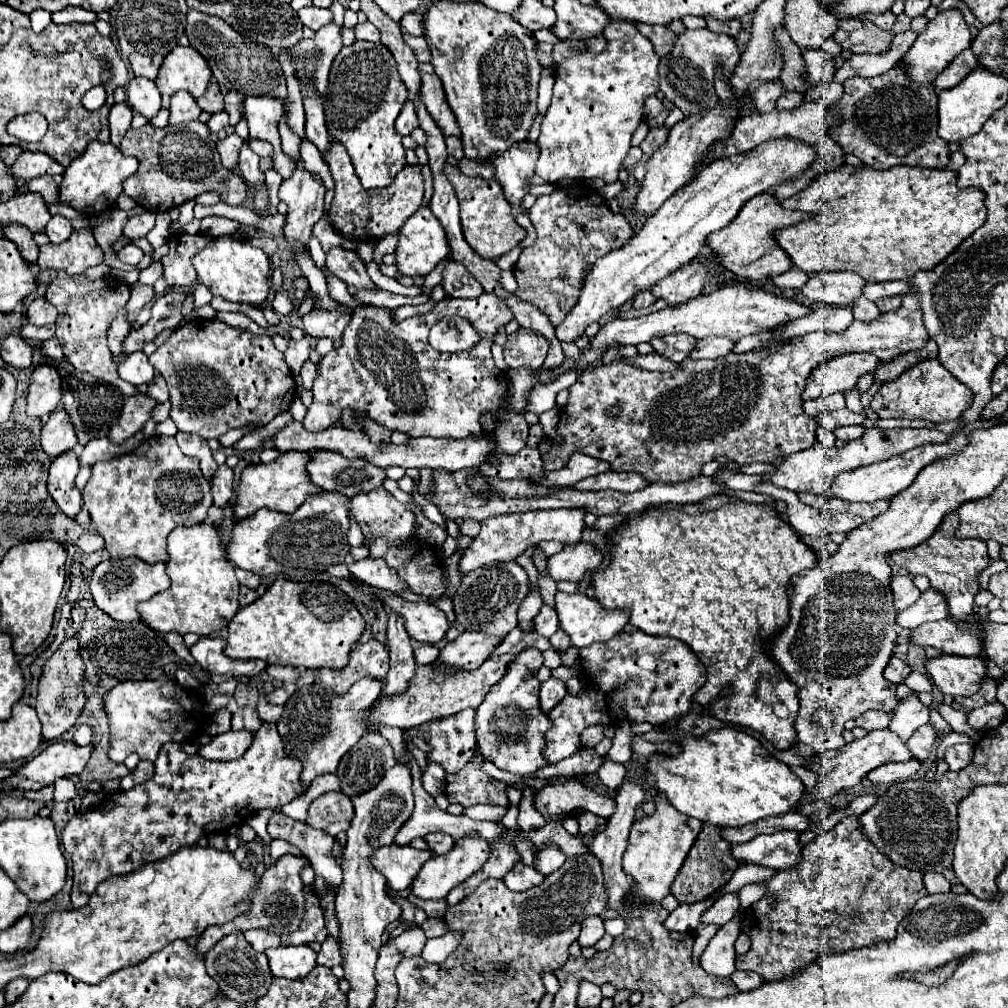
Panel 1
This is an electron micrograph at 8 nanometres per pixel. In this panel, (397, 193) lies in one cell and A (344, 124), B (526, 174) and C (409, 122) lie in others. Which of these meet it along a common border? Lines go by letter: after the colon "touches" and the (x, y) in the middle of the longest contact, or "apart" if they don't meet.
A: touches (357, 174)
B: apart
C: apart

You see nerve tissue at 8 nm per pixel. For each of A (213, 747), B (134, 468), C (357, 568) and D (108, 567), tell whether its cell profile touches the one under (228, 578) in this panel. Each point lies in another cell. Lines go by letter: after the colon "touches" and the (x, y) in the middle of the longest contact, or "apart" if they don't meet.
A: apart
B: touches (174, 529)
C: apart
D: touches (156, 593)

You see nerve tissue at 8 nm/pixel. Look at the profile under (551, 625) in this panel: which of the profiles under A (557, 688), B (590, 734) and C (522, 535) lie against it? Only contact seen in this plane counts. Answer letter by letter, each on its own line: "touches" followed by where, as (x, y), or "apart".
A: apart
B: apart
C: apart

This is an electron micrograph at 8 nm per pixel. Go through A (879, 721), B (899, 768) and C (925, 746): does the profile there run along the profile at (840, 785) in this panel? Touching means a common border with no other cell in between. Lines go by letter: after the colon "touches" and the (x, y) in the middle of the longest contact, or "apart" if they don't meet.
A: touches (878, 729)
B: touches (887, 763)
C: touches (910, 749)

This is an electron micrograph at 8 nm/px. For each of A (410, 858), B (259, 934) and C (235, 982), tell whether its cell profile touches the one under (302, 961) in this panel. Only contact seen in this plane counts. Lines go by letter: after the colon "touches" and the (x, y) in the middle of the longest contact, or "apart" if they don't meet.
A: apart
B: touches (271, 947)
C: touches (268, 964)

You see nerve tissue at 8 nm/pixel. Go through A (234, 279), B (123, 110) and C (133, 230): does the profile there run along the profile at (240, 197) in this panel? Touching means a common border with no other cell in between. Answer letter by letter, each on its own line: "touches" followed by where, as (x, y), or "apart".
A: apart
B: touches (123, 136)
C: touches (152, 211)

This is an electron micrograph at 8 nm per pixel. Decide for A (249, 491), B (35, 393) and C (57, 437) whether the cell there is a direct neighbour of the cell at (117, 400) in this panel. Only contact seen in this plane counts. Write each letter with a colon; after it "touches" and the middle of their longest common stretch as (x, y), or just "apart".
A: apart
B: touches (60, 380)
C: touches (71, 423)

